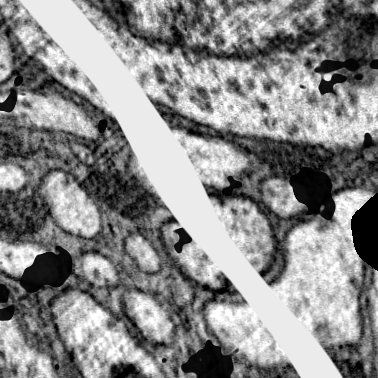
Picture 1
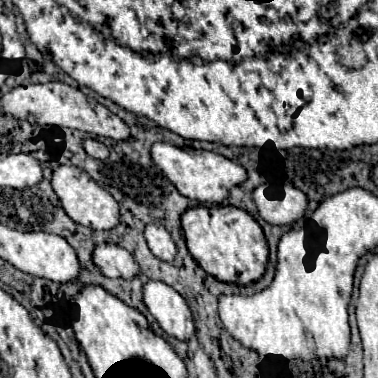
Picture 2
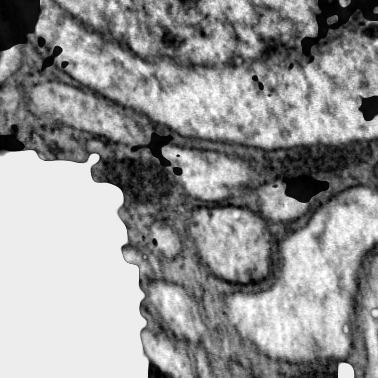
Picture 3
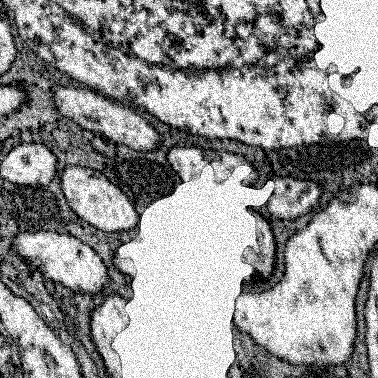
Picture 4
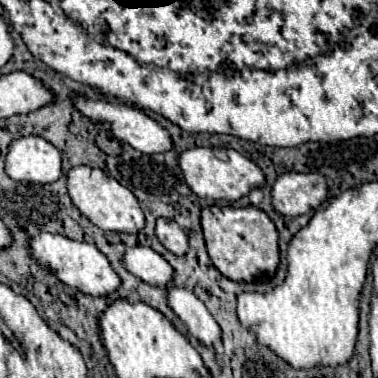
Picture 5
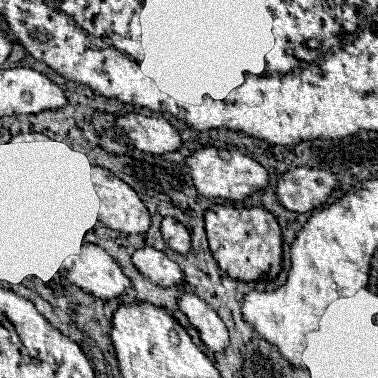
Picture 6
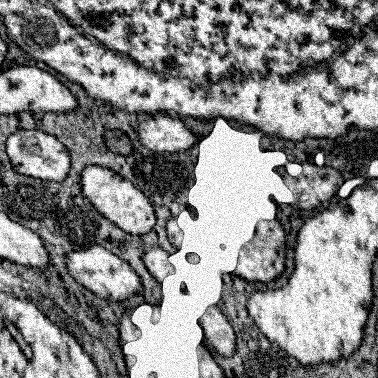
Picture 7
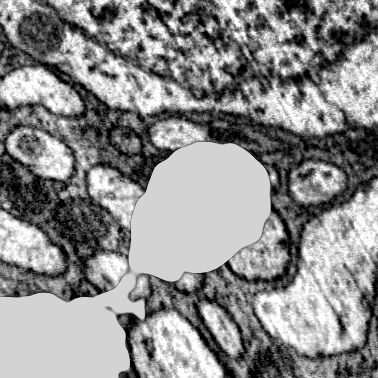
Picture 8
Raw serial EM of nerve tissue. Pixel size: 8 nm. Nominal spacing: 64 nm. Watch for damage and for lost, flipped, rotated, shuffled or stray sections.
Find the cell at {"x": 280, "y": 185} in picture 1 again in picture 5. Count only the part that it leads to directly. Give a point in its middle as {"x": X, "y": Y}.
{"x": 294, "y": 194}

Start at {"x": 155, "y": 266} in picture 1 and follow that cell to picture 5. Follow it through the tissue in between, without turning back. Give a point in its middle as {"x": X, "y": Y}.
{"x": 170, "y": 234}

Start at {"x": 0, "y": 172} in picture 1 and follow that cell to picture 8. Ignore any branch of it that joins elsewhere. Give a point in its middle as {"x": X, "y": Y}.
{"x": 43, "y": 155}

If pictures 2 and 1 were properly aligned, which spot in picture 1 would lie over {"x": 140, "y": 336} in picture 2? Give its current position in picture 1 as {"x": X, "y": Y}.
{"x": 130, "y": 344}

